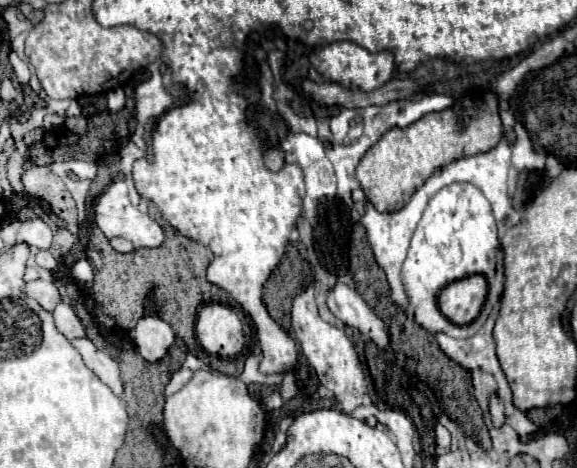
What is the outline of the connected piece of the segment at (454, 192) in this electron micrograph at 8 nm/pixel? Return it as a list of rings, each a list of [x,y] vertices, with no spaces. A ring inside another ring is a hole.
[[[453,183],[443,187],[427,205],[401,267],[401,281],[409,297],[409,305],[415,311],[415,321],[429,333],[447,333],[449,337],[471,337],[479,331],[491,307],[499,301],[504,289],[503,251],[497,239],[497,225],[493,211],[485,195],[471,183]],[[467,275],[483,275],[489,285],[489,293],[479,317],[469,325],[455,325],[441,315],[437,307],[437,293],[447,283]]]

